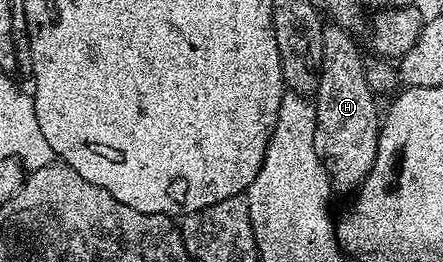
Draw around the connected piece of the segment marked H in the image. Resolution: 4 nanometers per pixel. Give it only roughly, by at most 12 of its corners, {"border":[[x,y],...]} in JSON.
{"border":[[322,25],[316,150],[335,193],[378,157],[380,108],[359,41]]}

